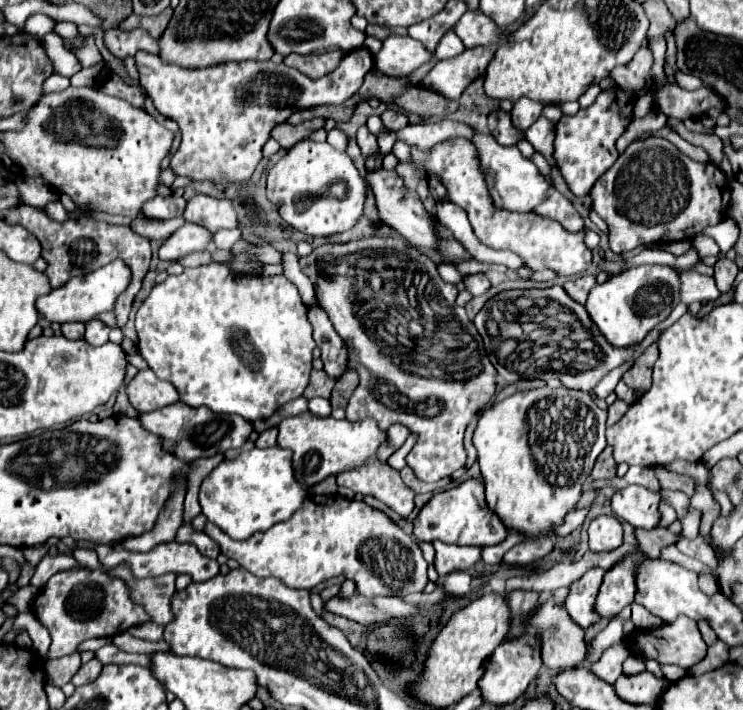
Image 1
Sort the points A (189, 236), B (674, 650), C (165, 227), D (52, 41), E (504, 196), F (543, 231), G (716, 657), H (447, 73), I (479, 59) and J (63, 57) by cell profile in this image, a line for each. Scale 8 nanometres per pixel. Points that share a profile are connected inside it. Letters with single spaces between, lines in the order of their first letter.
A
B
C
D J
E
F
G
H I

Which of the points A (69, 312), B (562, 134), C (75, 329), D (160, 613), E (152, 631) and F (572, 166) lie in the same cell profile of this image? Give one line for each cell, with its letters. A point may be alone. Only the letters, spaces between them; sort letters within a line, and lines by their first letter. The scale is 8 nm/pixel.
A
B F
C
D
E

